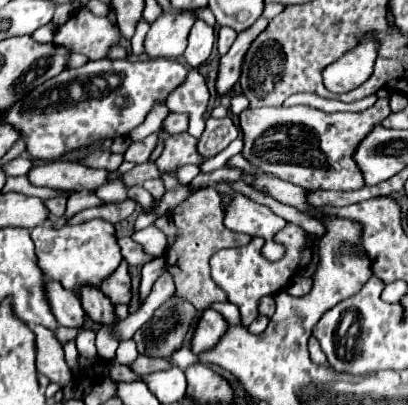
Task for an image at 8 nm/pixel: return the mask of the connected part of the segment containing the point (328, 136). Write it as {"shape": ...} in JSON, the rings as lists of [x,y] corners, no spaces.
{"shape":[[[378,99],[374,107],[362,113],[322,113],[314,107],[260,107],[240,113],[244,135],[244,159],[252,161],[264,173],[290,181],[306,191],[362,189],[364,175],[354,161],[358,143],[390,115],[388,99]]]}

